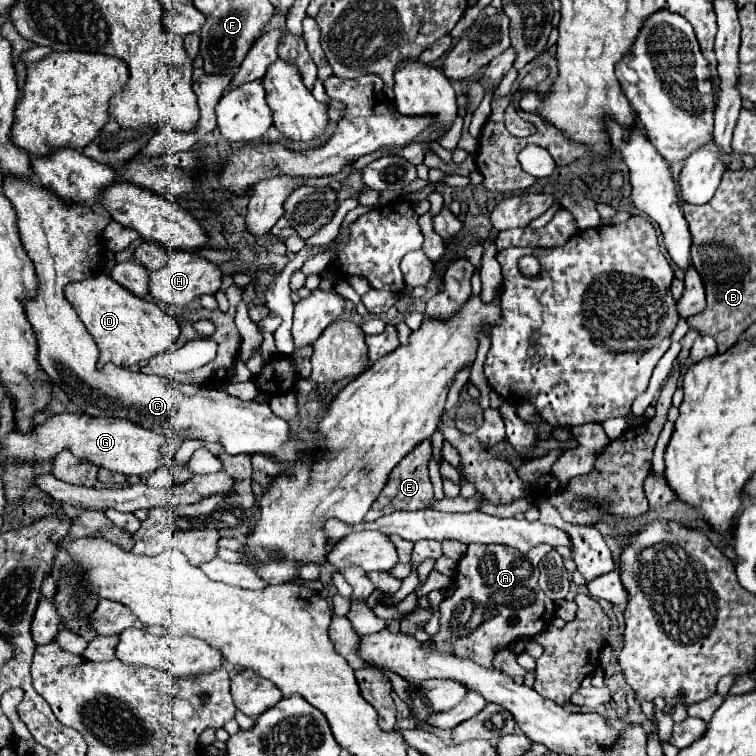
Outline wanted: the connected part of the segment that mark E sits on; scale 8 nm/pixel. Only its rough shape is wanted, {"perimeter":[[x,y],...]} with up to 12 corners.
{"perimeter":[[423,440],[393,468],[367,522],[433,502]]}

